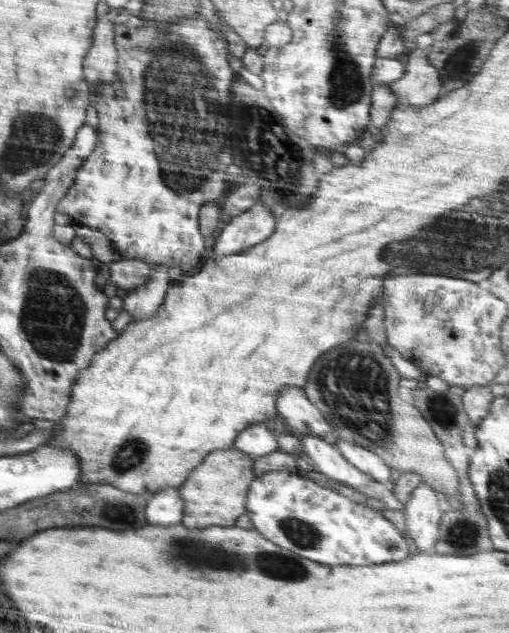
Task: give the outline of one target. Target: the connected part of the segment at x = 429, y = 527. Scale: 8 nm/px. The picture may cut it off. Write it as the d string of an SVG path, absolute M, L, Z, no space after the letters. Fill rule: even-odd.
M420 482L406 502L405 535L413 543L413 551L426 552L439 538L438 524L444 512L444 502L438 499L436 490L426 482Z

